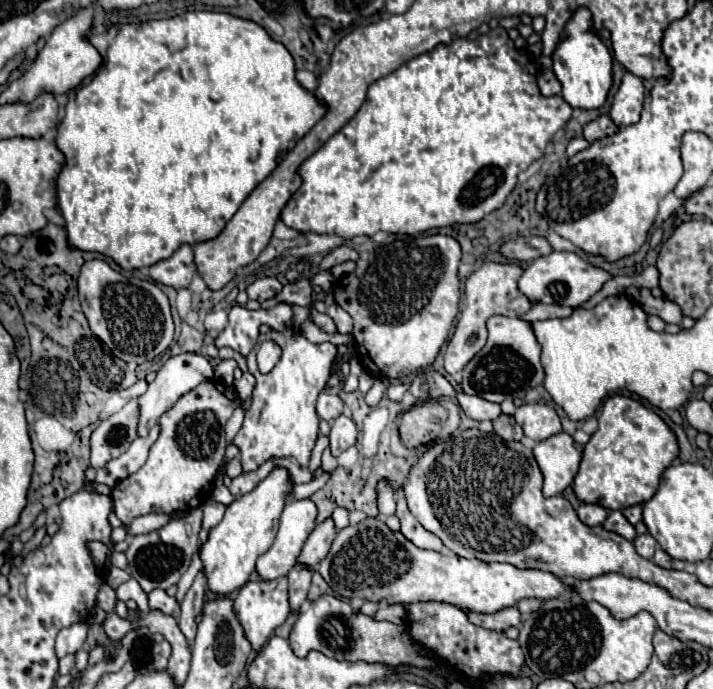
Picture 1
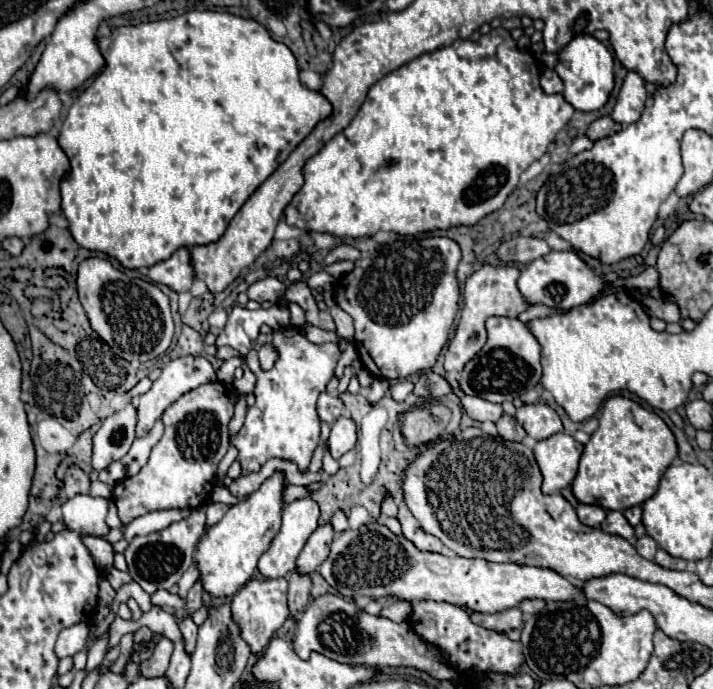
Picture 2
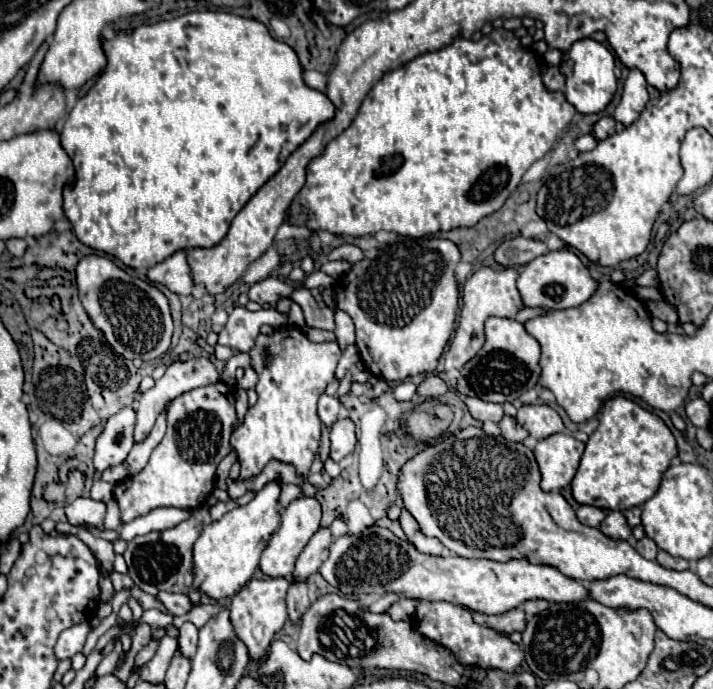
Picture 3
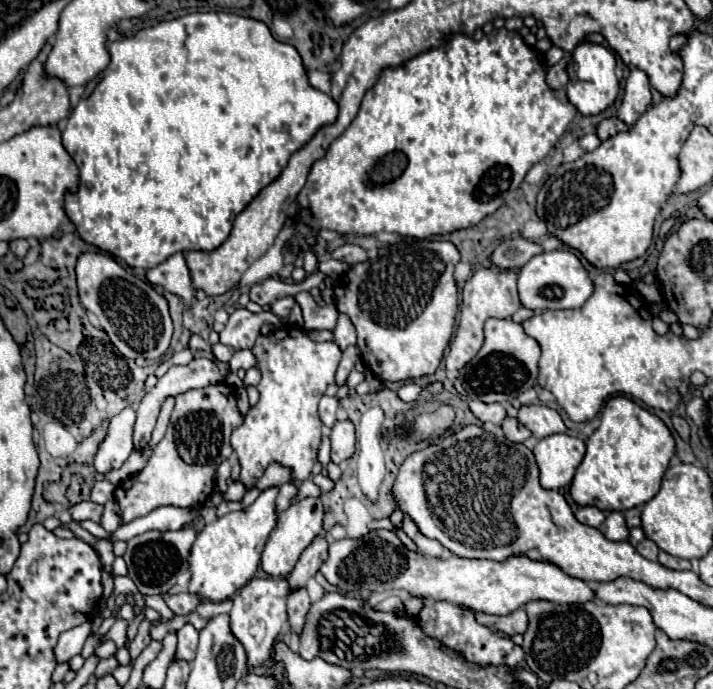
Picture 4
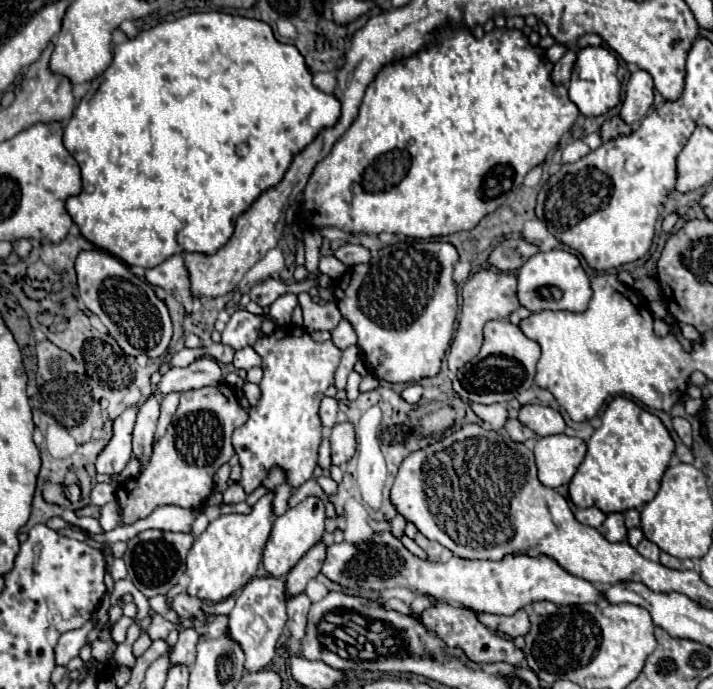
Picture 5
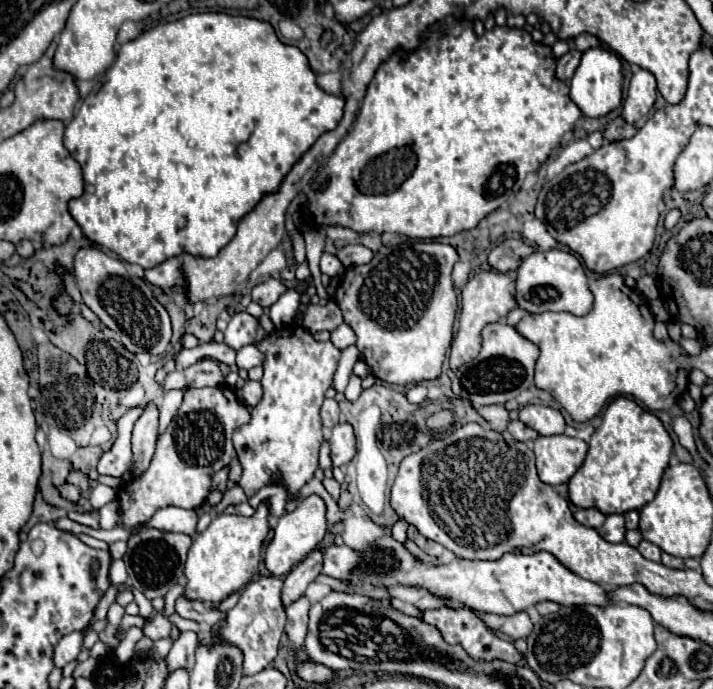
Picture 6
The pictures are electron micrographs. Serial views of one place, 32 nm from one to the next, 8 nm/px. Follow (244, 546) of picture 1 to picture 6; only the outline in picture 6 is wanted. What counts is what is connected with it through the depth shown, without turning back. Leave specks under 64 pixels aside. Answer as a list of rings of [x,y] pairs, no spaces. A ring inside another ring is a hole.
[[[260,502],[252,516],[220,514],[210,522],[210,526],[194,536],[192,548],[186,560],[186,590],[184,596],[190,600],[220,604],[226,596],[240,592],[258,572],[262,560],[262,544],[270,532],[270,508],[268,502]]]

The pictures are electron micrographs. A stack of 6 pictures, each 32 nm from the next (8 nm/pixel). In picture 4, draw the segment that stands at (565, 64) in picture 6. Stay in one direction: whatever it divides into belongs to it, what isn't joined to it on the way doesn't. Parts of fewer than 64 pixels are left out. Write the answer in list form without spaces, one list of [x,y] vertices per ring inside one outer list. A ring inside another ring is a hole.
[[[566,54],[558,64],[550,66],[546,72],[546,80],[550,88],[566,88],[568,84],[568,74],[566,74],[566,64],[570,62],[570,54]]]

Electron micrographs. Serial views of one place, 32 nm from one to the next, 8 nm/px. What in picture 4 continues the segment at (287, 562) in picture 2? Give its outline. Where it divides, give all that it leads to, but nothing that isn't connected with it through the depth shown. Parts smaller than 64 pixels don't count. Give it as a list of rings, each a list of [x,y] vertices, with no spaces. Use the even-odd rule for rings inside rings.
[[[302,498],[298,502],[292,502],[288,510],[280,512],[278,516],[278,526],[272,530],[272,536],[266,542],[266,548],[262,552],[262,570],[270,576],[288,576],[296,564],[296,560],[300,558],[300,554],[304,552],[304,548],[314,540],[314,536],[318,536],[322,532],[322,516],[324,516],[324,508],[320,498]]]

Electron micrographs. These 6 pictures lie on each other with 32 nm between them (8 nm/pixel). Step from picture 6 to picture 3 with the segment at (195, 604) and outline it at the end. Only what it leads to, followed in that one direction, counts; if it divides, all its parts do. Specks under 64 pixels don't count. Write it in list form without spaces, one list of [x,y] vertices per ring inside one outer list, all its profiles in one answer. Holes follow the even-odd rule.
[[[158,592],[156,600],[164,604],[164,608],[172,614],[172,616],[184,616],[190,612],[192,604],[188,600],[186,594],[172,594],[172,592]]]

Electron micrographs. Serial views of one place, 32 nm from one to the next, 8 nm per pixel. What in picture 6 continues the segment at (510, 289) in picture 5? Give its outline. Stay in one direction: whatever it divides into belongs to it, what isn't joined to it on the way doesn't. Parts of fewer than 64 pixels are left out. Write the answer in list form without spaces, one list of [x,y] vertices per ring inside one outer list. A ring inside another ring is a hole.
[[[496,270],[478,272],[466,282],[466,286],[462,288],[462,312],[460,312],[460,320],[458,320],[458,330],[452,340],[452,352],[450,352],[450,368],[452,370],[460,368],[462,364],[466,364],[478,356],[480,342],[482,342],[482,328],[486,324],[504,320],[510,310],[518,308],[516,298],[512,296],[512,288],[516,288],[514,278],[510,274],[502,274]]]

